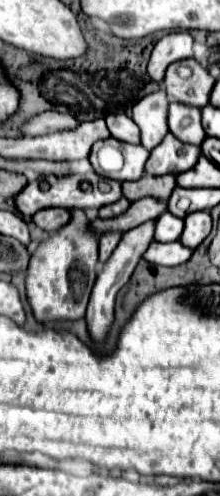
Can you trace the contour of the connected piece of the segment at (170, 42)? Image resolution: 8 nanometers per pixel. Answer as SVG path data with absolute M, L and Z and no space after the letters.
M185 31L169 33L163 39L159 39L157 45L153 47L153 53L147 65L147 73L151 73L151 79L161 83L165 77L167 65L193 57L193 43L195 39Z

